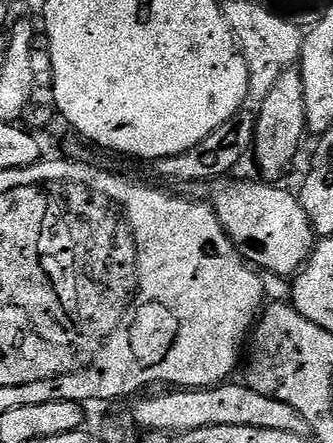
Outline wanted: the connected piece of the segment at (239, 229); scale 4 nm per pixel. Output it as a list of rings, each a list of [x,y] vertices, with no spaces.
[[[221,179],[212,186],[213,198],[211,204],[213,214],[225,228],[225,234],[233,240],[242,257],[252,263],[258,270],[275,272],[279,276],[289,279],[300,273],[302,265],[309,259],[315,244],[315,234],[311,223],[307,219],[307,211],[303,211],[300,196],[296,192],[288,193],[280,189],[277,183],[262,183],[257,181],[233,181]]]

